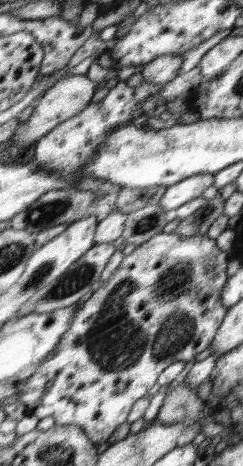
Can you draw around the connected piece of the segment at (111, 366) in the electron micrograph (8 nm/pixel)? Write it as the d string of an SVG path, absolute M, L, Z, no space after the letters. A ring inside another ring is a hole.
M161 232L136 246L109 279L102 282L80 305L71 333L63 337L46 363L35 371L19 392L17 402L25 403L29 414L39 419L53 417L57 425L78 425L91 443L100 445L129 415L132 405L155 385L159 374L176 361L188 362L211 347L217 338L227 309L215 311L222 302L227 277L227 253L207 234L189 237Z

